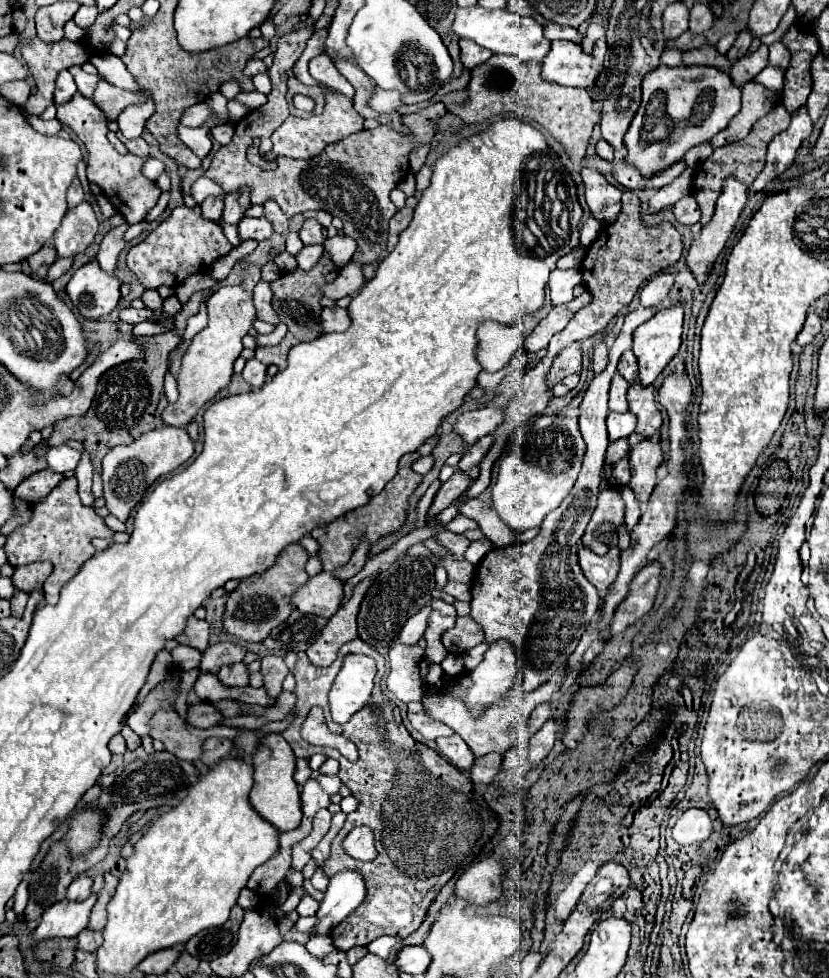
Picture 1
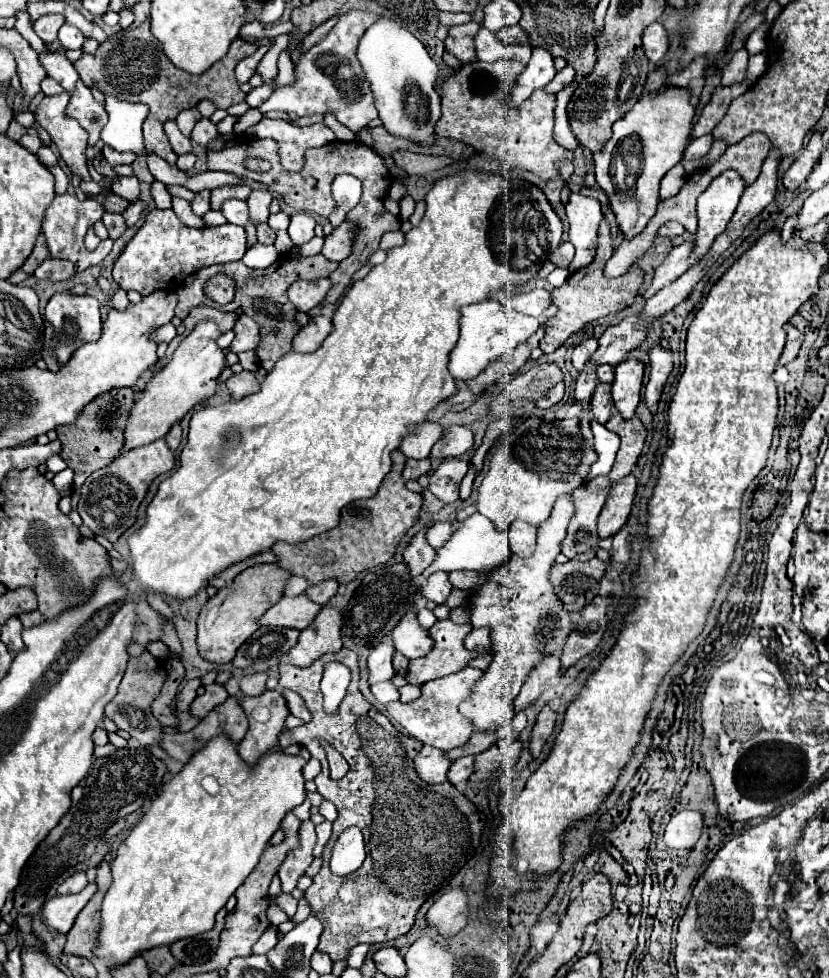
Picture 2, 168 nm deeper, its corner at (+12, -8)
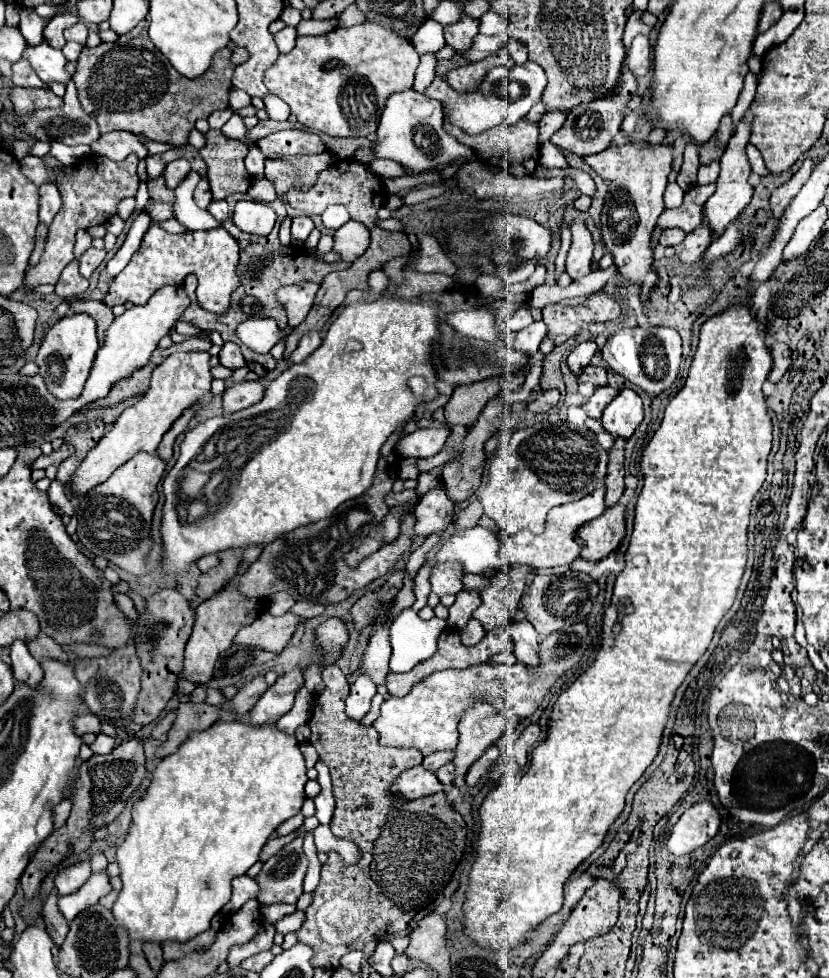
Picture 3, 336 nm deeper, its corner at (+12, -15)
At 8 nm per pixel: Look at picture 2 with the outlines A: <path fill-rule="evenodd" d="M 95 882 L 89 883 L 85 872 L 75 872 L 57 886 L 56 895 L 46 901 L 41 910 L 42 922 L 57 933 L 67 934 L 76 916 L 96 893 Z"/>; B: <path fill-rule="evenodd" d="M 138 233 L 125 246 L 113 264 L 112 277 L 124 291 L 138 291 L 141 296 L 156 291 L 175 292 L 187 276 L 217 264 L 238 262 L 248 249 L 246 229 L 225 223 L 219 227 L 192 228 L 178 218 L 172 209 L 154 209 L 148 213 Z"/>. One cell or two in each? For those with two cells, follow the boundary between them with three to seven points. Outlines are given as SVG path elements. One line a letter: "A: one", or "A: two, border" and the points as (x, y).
A: two, border (89, 883), (77, 893), (57, 894)
B: one

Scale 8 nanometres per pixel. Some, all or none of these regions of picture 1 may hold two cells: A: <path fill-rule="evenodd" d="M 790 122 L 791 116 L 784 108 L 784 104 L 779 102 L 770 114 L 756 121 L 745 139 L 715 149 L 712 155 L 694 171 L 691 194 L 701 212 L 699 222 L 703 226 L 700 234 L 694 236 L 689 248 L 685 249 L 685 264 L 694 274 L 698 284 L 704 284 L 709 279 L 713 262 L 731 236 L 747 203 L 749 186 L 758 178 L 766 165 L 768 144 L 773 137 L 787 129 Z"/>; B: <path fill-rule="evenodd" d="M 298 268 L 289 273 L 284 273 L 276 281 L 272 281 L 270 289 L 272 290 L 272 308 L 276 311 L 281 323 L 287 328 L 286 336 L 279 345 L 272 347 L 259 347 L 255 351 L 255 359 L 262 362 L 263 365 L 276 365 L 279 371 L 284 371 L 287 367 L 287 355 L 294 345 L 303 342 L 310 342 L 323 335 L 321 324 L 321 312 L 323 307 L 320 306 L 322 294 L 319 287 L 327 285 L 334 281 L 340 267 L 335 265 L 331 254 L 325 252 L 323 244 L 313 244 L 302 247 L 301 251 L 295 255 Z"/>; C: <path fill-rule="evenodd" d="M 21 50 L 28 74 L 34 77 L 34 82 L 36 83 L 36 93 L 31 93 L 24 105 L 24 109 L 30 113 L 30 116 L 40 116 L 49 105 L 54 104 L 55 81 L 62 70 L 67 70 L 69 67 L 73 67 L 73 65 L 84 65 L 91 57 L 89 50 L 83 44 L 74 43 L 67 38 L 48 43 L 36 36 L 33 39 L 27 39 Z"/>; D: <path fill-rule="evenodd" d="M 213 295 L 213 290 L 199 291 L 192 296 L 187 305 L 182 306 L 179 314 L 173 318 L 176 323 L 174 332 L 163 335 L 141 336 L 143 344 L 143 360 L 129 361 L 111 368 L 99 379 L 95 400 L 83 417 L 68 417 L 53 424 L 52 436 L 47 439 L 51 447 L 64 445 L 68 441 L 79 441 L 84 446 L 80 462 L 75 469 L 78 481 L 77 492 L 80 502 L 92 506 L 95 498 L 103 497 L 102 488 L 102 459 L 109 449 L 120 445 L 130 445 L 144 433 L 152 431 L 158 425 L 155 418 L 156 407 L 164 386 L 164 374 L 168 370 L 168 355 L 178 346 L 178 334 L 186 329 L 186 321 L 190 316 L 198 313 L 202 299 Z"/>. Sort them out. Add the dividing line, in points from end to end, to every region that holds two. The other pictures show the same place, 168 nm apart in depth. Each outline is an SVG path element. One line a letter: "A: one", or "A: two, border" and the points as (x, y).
A: two, border (748, 186), (733, 175), (729, 175), (722, 182), (711, 218), (705, 226)
B: two, border (324, 251), (308, 270), (298, 268)
C: one
D: two, border (85, 449), (92, 468), (90, 490), (94, 498)

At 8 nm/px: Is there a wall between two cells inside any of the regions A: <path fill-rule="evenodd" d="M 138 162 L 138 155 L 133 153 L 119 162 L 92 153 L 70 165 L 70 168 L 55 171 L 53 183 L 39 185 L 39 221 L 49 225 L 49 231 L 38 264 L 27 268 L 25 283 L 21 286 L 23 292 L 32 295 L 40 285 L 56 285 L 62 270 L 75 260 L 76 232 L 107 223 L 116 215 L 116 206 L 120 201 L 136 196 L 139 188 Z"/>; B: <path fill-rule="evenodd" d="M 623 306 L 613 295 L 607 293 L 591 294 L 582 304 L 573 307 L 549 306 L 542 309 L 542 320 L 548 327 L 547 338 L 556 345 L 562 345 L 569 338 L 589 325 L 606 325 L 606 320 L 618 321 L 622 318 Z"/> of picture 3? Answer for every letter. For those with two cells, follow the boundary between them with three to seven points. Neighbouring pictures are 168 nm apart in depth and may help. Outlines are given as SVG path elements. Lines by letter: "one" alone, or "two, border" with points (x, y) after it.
A: two, border (54, 182), (61, 199), (61, 204), (48, 224)
B: one

